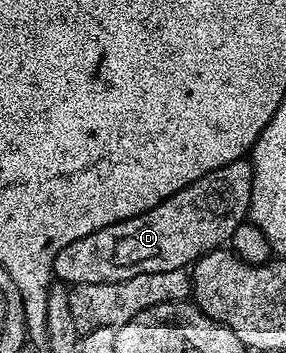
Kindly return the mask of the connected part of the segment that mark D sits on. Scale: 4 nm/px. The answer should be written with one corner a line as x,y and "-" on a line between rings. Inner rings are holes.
242,158
235,162
227,162
227,166
219,166
219,170
211,170
203,174
203,178
195,178
195,182
183,186
183,190
171,194
171,198
161,200
159,206
143,214
135,214
135,218
127,218
123,222
103,226
103,230
95,230
63,246
63,250
55,254
54,277
62,285
72,286
123,282
127,278
135,278
135,274
155,274
159,270
188,269
197,263
200,256
205,256
217,248
228,245
231,234
235,234
240,224
246,223
252,185
253,166
248,159

